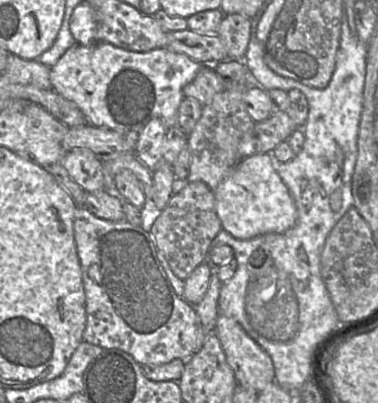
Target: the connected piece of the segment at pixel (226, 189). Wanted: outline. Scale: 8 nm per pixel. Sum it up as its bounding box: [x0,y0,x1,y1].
[214,153,297,240]

